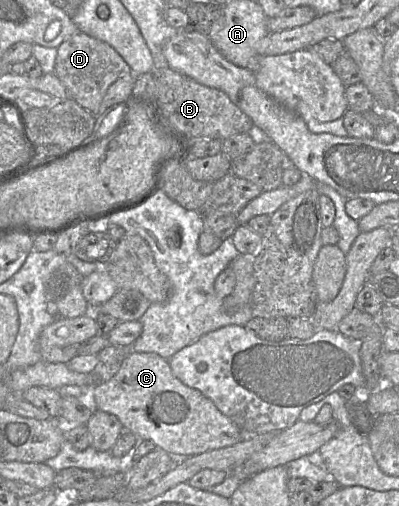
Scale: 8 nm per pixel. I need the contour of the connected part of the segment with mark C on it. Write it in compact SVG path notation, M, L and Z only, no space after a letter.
M131 348L121 362L118 372L110 380L99 382L91 387L89 401L94 409L117 416L123 425L123 428L133 432L137 438L151 440L158 448L170 453L173 456L194 456L211 450L229 447L238 443L245 436L242 430L230 418L224 415L209 398L203 395L200 391L183 384L173 374L168 360L162 358L156 353L137 352Z

